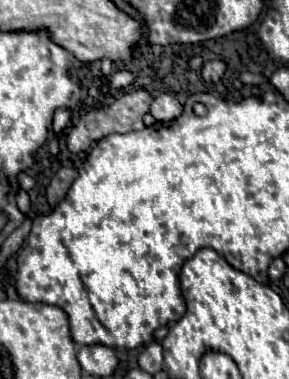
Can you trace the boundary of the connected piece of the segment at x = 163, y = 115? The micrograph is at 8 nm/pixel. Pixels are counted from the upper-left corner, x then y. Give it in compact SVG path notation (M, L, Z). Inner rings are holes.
M161 93L157 99L153 99L151 115L157 121L171 121L171 119L177 119L181 113L183 113L183 107L181 107L181 103L177 101L175 95Z

